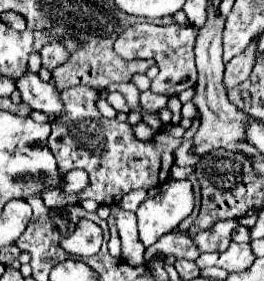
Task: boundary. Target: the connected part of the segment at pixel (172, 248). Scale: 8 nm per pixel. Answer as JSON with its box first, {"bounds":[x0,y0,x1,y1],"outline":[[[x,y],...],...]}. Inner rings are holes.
{"bounds":[159,231,199,261],"outline":[[[173,231],[173,233],[169,233],[169,235],[163,235],[159,241],[159,251],[161,253],[165,253],[165,255],[189,255],[187,259],[191,259],[191,261],[195,261],[197,257],[199,257],[199,249],[197,249],[197,245],[195,245],[195,241],[189,237],[189,235],[181,235],[181,233],[177,233],[177,231]]]}

